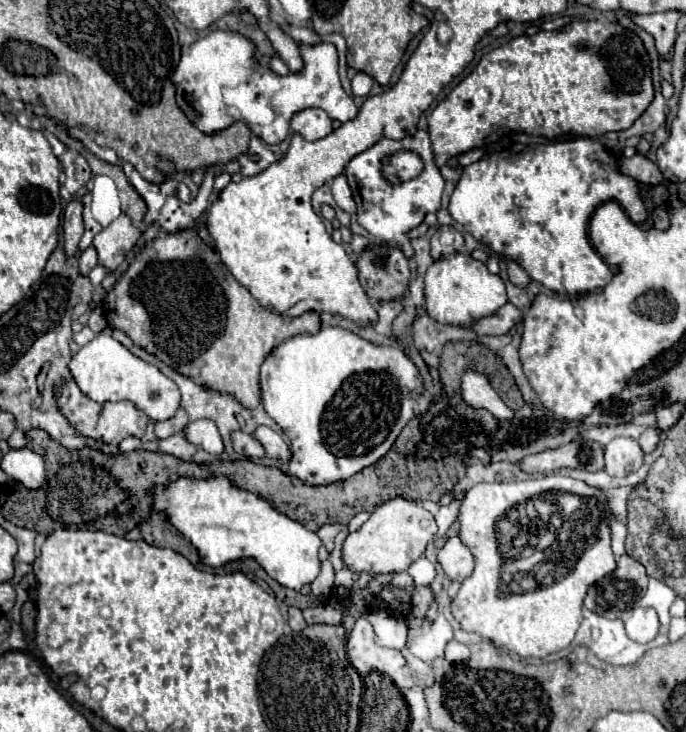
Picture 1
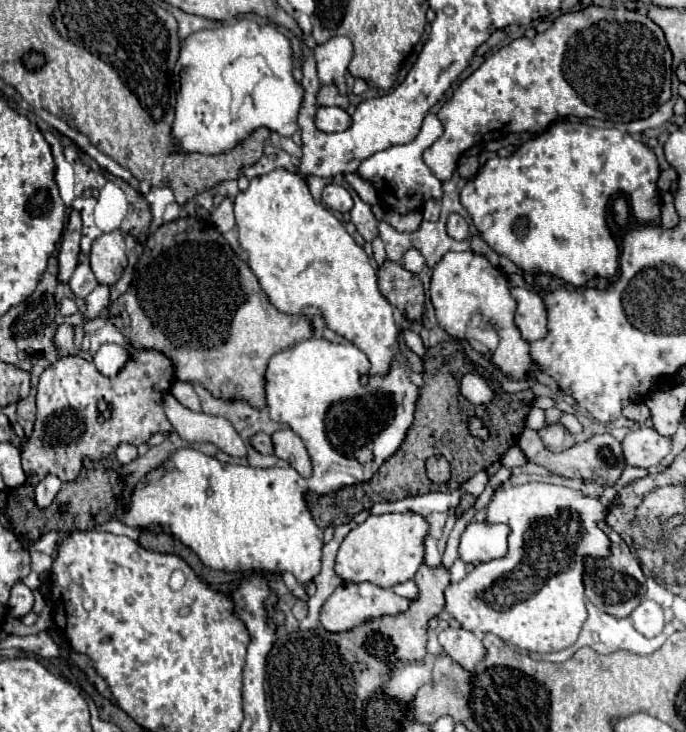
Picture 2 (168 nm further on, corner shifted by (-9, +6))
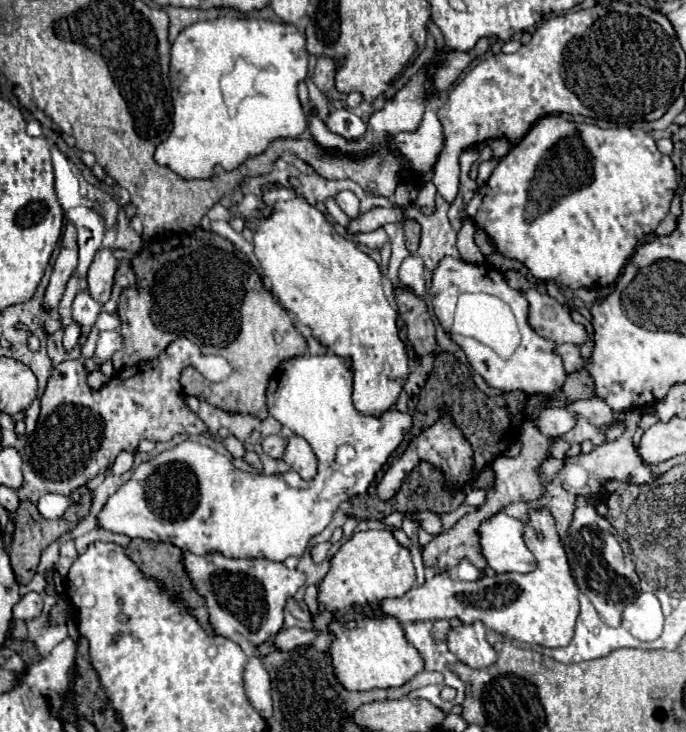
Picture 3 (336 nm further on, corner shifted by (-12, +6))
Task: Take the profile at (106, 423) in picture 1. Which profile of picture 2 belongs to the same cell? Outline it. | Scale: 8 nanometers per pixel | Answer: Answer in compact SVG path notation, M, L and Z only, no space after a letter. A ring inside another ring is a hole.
M139 351L117 377L109 379L97 367L77 355L61 357L49 365L37 385L37 421L25 447L21 447L21 467L27 485L37 485L47 475L57 475L63 483L75 481L81 461L109 457L121 443L143 445L159 431L173 433L173 425L163 411L163 395L171 389L175 375L173 361L159 351ZM71 411L73 417L65 413Z

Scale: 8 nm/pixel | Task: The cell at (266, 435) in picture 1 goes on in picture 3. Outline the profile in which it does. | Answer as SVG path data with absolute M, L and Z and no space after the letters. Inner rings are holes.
M292 435L286 439L286 451L282 457L302 479L312 479L316 475L316 455L306 439Z

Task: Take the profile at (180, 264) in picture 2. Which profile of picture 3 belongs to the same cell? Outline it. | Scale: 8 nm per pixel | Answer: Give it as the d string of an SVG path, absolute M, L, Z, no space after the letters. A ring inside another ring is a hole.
M196 229L194 233L180 233L162 241L150 241L146 247L146 257L148 261L144 263L142 253L136 255L132 267L138 275L138 283L134 289L130 287L120 295L117 314L121 319L120 333L124 347L112 357L116 371L120 371L120 367L130 367L140 361L150 361L158 357L172 341L176 341L178 337L186 337L200 347L202 355L224 357L232 367L232 375L220 383L212 383L204 375L200 375L200 371L188 367L180 375L180 385L184 393L196 395L198 399L206 399L210 405L230 413L250 413L258 419L264 419L268 415L266 385L270 375L274 373L280 361L304 355L308 349L306 339L294 327L294 321L288 317L288 311L262 285L262 279L250 265L248 257L238 255L234 249L230 249L226 241L216 233ZM144 267L150 267L154 275L144 277Z

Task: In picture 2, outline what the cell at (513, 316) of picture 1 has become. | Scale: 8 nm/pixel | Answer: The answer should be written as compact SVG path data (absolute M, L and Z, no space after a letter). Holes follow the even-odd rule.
M513 287L513 299L517 301L515 323L521 329L525 341L537 341L547 335L547 309L543 299L529 289Z

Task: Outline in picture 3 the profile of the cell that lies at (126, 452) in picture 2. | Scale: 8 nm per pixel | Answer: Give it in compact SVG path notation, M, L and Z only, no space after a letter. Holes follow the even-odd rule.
M122 451L122 453L116 457L114 465L112 465L112 473L114 473L114 475L122 475L122 473L126 473L128 469L132 469L132 465L134 465L134 453L132 453L132 451Z

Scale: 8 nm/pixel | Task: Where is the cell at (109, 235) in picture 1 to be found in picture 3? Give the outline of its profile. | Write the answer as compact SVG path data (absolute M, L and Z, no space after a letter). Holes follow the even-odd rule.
M110 247L100 249L94 255L94 261L88 269L88 291L98 303L106 303L110 299L114 287L114 275L118 269L118 259Z

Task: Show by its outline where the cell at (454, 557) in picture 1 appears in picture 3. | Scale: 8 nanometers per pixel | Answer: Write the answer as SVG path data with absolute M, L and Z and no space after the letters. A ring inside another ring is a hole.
M496 513L480 523L480 551L496 573L530 573L536 567L534 555L522 539L522 521Z

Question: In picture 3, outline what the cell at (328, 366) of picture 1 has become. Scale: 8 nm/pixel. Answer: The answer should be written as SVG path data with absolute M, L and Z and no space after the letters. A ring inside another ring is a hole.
M332 353L302 355L282 361L268 383L268 411L296 435L318 439L318 473L314 479L304 481L295 471L252 475L236 469L228 457L212 451L208 445L184 441L142 463L134 471L132 479L108 499L102 513L98 515L98 523L108 531L122 533L132 539L140 537L174 543L194 555L222 553L230 559L264 557L270 561L286 561L292 555L302 557L308 549L308 541L330 523L338 505L348 501L352 495L366 493L368 485L382 469L386 459L402 443L404 431L412 425L412 417L406 411L398 411L396 405L384 411L380 417L362 415L356 411L352 403L352 359ZM342 445L350 445L356 451L350 467L342 467L336 461L336 453Z

